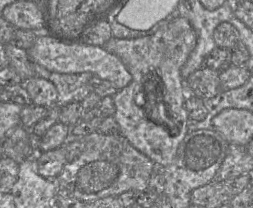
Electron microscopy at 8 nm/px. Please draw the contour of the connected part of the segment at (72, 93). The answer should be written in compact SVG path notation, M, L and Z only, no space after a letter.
M35 64L35 75L51 81L57 91L57 105L62 107L72 102L82 102L91 92L91 78L94 76L89 72L79 74L65 74L52 72Z

